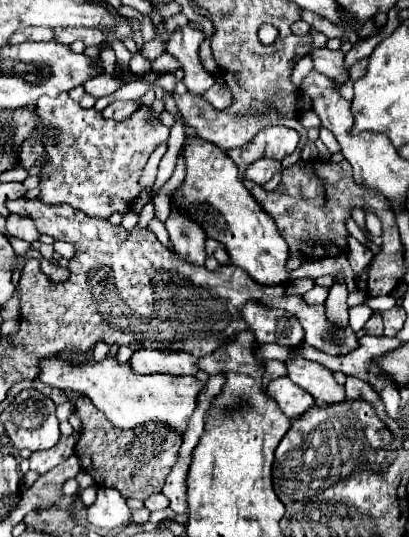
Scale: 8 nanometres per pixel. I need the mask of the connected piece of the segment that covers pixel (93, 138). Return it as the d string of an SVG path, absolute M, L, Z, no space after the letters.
M61 93L61 97L55 99L41 97L37 101L37 115L41 123L61 129L57 141L45 141L45 137L35 135L35 141L19 153L19 165L25 167L29 175L41 177L39 199L49 205L67 203L99 219L109 219L111 213L125 213L129 209L141 193L139 179L149 155L161 141L169 139L169 129L157 117L153 125L145 121L149 111L143 107L131 119L117 123L105 119L95 109L81 109L69 93Z

